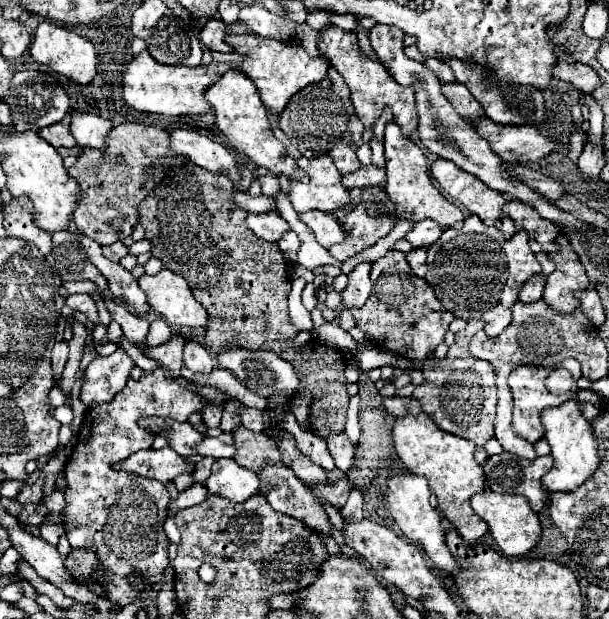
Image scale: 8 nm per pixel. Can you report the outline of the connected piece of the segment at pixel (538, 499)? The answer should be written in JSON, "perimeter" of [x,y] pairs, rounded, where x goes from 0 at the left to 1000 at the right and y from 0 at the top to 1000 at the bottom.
{"perimeter":[[[824,730],[805,737],[795,746],[795,766],[801,788],[824,798],[857,798],[870,808],[874,824],[887,827],[900,811],[903,795],[890,788],[887,772],[906,756],[903,737],[883,737],[877,743],[847,740],[844,733]]]}

